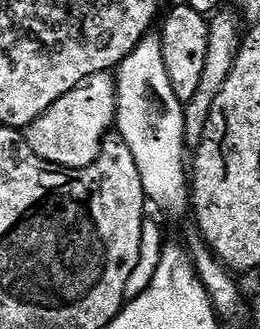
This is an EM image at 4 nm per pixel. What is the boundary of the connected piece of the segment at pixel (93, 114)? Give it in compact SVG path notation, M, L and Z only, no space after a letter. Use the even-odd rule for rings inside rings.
M110 73L94 74L83 85L73 88L53 108L46 110L41 117L26 127L25 137L29 148L41 160L52 166L62 166L64 170L85 168L97 160L103 147L103 140L112 133L115 114L118 112L119 92L117 82Z

